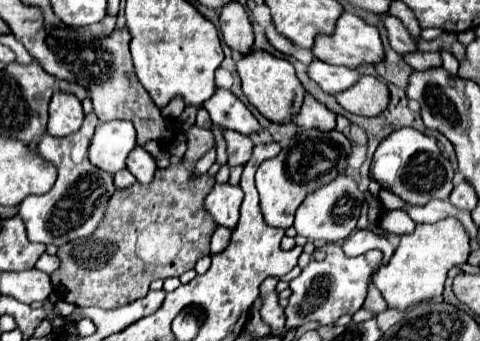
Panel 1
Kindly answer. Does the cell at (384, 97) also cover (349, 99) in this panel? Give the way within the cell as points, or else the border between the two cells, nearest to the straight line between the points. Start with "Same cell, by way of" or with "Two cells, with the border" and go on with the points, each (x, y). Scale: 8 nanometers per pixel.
Same cell, by way of (366, 102)

